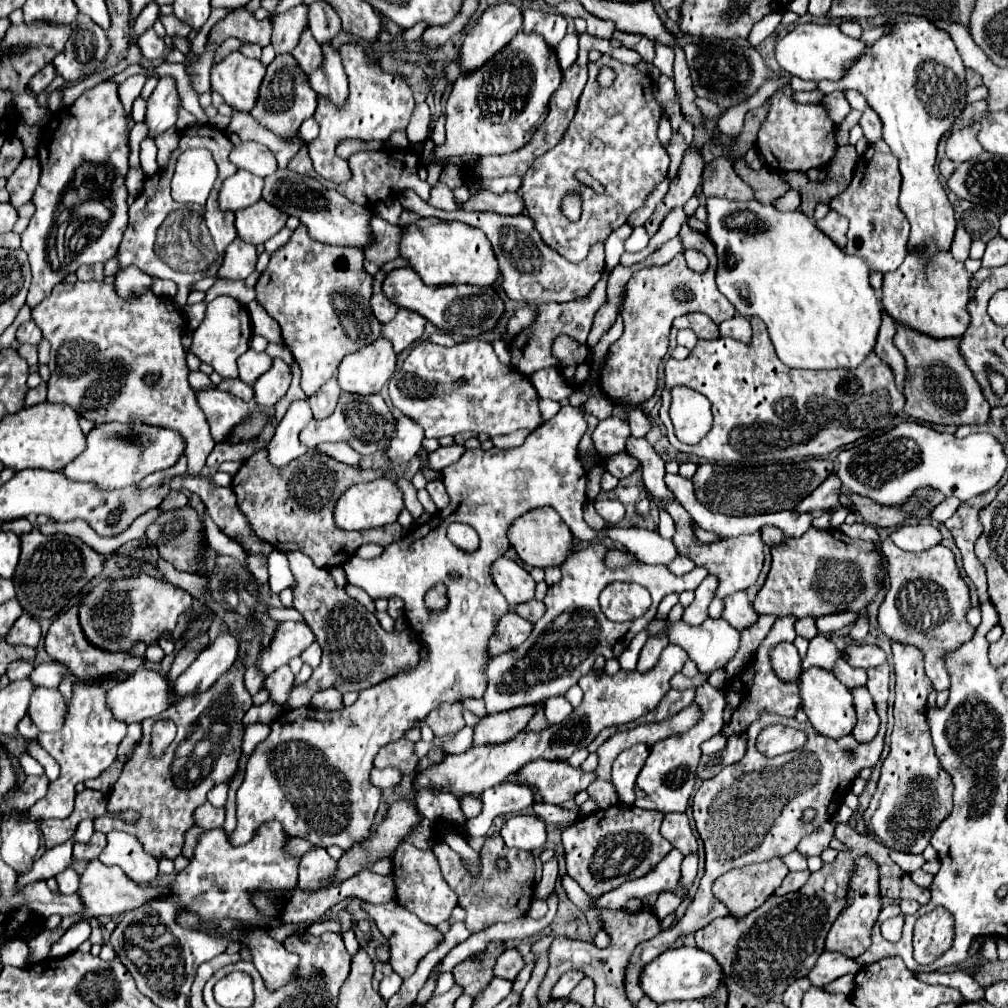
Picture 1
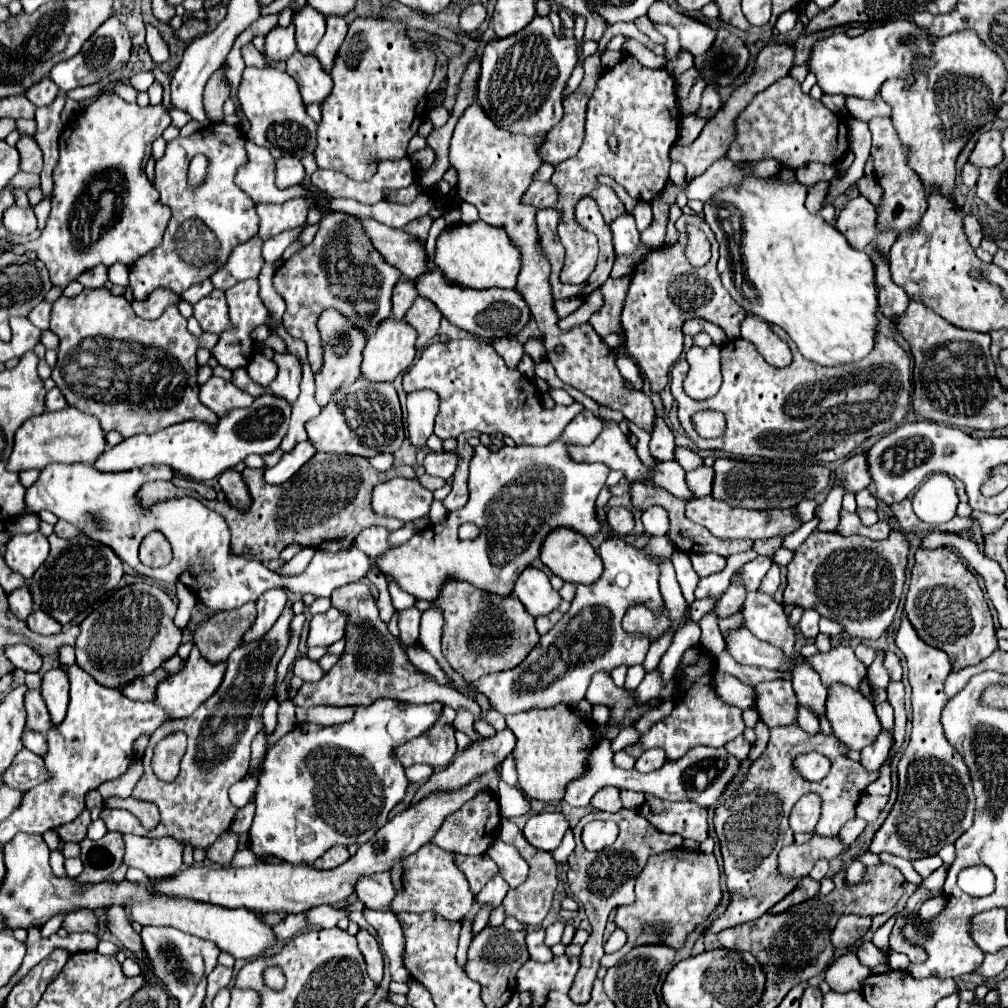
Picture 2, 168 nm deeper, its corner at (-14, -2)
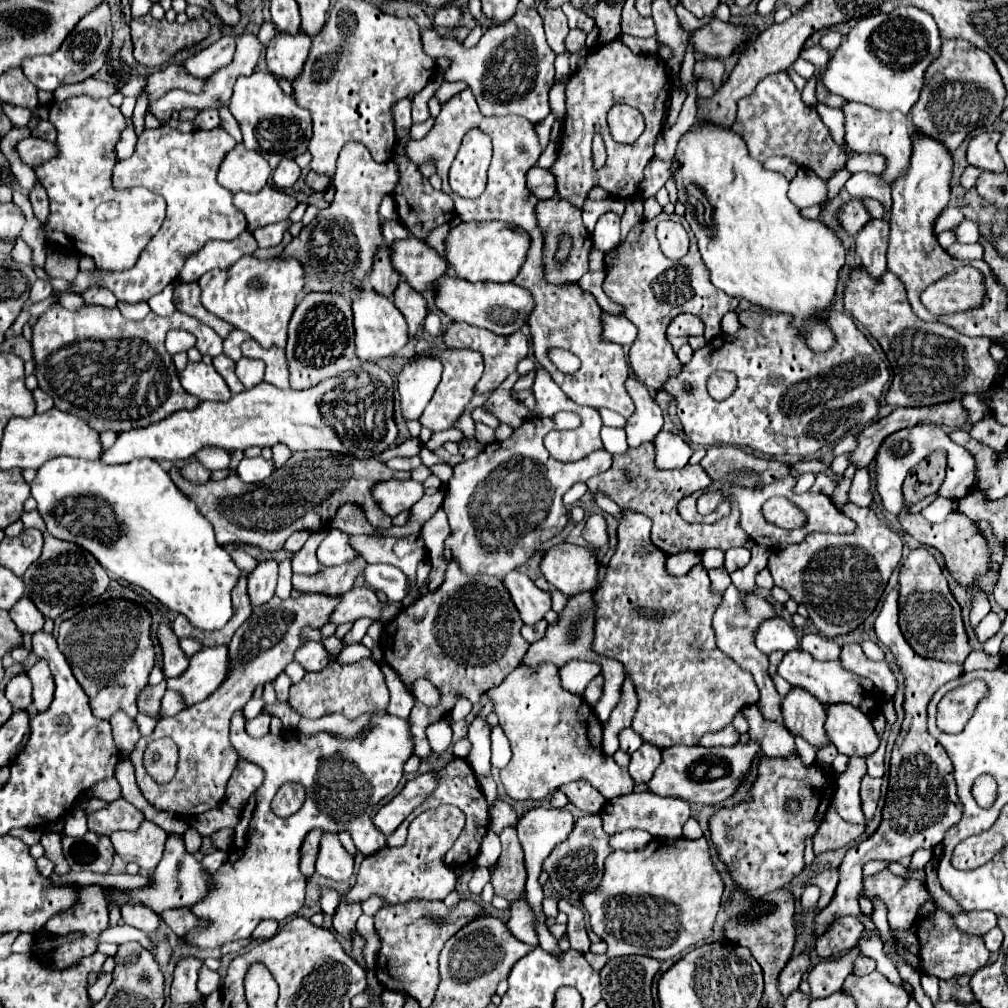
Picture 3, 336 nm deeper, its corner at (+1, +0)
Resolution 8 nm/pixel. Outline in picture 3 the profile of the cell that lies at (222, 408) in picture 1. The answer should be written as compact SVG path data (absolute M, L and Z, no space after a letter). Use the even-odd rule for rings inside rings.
M188 362L186 370L180 374L182 388L196 396L198 400L218 400L218 402L228 402L232 396L224 378L216 374L214 366L206 366L204 362L194 364Z

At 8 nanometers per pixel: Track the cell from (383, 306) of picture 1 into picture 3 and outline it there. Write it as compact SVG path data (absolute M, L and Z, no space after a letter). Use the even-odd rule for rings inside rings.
M380 248L380 254L376 254L376 262L368 272L368 286L372 286L376 294L384 298L392 298L398 282L400 282L400 274L396 274L396 270L390 264L390 250Z

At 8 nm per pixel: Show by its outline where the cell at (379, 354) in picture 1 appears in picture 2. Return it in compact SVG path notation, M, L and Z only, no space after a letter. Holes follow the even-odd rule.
M387 318L379 328L369 336L367 346L363 350L363 364L361 364L361 376L373 382L393 382L399 372L405 372L415 358L415 340L417 332L405 322L405 320L395 320Z

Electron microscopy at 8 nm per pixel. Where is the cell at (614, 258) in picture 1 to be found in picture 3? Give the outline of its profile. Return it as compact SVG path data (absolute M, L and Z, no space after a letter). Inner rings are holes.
M612 212L604 214L596 222L592 238L594 238L594 246L600 252L604 252L604 254L612 252L618 246L618 242L620 242L620 216L616 216Z

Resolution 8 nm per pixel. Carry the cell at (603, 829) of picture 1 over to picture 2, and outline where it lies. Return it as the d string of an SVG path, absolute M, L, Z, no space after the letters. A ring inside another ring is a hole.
M619 810L615 814L607 814L607 812L591 812L587 816L583 816L579 820L579 824L573 828L575 834L575 850L569 856L569 872L567 872L567 886L571 896L583 904L587 918L593 926L593 932L589 936L589 940L583 946L583 954L581 954L581 968L577 972L577 978L571 986L571 1000L575 1004L585 1004L591 998L591 988L593 988L593 980L597 976L599 970L599 960L605 954L603 952L603 930L607 924L607 916L613 908L623 906L623 904L633 904L633 886L635 886L635 878L639 876L639 872L643 870L645 862L649 856L657 854L657 852L665 852L669 848L679 848L683 844L683 838L677 834L665 834L659 832L655 828L651 828L651 824L635 810ZM591 820L615 820L619 826L619 836L617 840L603 848L601 852L589 852L583 842L581 842L581 830L587 822Z

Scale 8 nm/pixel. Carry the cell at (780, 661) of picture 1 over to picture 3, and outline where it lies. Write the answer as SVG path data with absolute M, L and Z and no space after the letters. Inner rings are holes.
M792 688L782 700L782 716L784 724L792 734L800 734L814 748L828 744L828 736L824 732L826 706L816 702L812 694L802 688Z

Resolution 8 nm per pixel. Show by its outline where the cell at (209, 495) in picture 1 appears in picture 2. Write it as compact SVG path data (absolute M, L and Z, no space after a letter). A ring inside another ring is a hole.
M235 468L225 470L219 478L219 484L221 484L221 490L225 492L225 498L235 508L247 508L249 506L249 492L247 492L247 486L243 484L241 472L237 472Z

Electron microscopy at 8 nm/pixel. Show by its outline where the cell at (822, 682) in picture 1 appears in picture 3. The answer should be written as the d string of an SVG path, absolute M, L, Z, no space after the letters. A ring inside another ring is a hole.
M832 704L826 708L826 734L846 756L868 756L878 748L878 736L870 718L856 706Z

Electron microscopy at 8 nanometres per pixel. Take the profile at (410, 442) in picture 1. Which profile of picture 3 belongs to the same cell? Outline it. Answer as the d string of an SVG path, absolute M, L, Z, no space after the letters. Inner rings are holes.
M420 358L404 366L398 374L398 392L402 418L406 422L418 420L428 406L436 386L440 382L440 362L432 358Z

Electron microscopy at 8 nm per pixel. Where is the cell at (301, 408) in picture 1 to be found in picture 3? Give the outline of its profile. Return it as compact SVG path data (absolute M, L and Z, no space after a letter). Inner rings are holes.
M262 456L258 458L244 458L238 464L238 474L244 482L262 482L266 480L272 472L274 472L274 462L272 460L264 460Z

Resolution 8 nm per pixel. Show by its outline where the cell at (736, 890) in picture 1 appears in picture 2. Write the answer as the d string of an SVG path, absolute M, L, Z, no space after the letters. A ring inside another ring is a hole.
M813 834L813 838L801 846L787 846L779 854L779 872L785 878L805 878L809 876L813 864L821 858L831 860L845 852L845 844L839 840L839 836L819 836Z

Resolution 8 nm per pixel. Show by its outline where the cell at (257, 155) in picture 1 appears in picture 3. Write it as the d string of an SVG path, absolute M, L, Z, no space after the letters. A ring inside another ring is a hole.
M284 158L284 162L278 164L274 170L274 186L276 188L290 188L300 176L300 166L292 158Z

